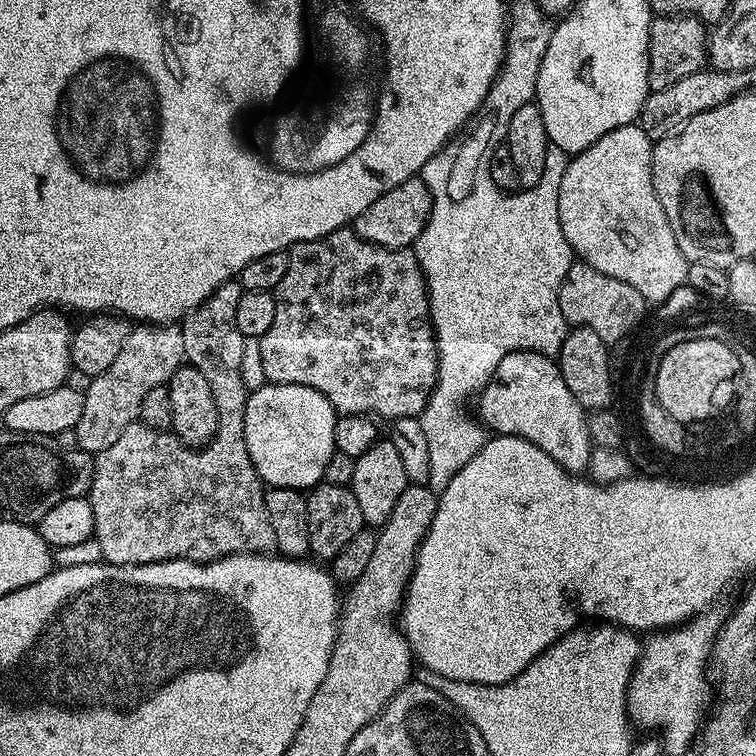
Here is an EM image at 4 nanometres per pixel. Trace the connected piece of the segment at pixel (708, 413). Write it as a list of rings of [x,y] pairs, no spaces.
[[[702,338],[700,341],[683,342],[667,351],[657,368],[656,402],[685,426],[695,420],[708,420],[719,408],[729,407],[730,393],[740,371],[736,348],[729,341]]]

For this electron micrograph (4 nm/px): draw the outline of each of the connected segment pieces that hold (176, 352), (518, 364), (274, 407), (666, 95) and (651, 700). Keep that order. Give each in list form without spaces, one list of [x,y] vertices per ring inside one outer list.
[[[138,326],[129,331],[114,366],[110,366],[106,374],[91,377],[89,384],[92,385],[84,392],[82,418],[74,429],[75,443],[89,454],[114,446],[118,434],[139,421],[146,393],[165,387],[184,363],[184,334],[179,327]]]
[[[511,352],[498,362],[498,370],[490,378],[490,382],[484,387],[483,392],[479,393],[480,416],[485,429],[501,436],[517,436],[550,454],[558,466],[562,466],[567,472],[584,474],[588,471],[590,454],[593,450],[590,430],[588,429],[589,413],[570,394],[566,386],[566,381],[562,379],[560,365],[551,355],[542,352]]]
[[[266,382],[261,388],[249,391],[246,404],[246,450],[250,450],[250,460],[268,488],[311,490],[324,480],[327,463],[336,451],[334,426],[337,415],[326,397],[306,386]]]
[[[701,70],[674,82],[666,90],[652,92],[645,100],[638,117],[638,127],[647,134],[649,140],[655,142],[670,138],[683,128],[690,118],[702,114],[707,108],[718,106],[722,102],[731,100],[745,91],[745,77],[740,74],[725,74],[715,70]]]
[[[689,622],[675,630],[661,631],[649,640],[652,641],[648,645],[647,643],[643,645],[636,662],[636,671],[633,672],[632,681],[628,684],[628,714],[637,729],[657,728],[658,731],[664,732],[663,747],[680,752],[691,740],[693,743],[697,739],[698,729],[709,703],[707,688],[714,636],[712,632],[704,632],[700,622]]]

